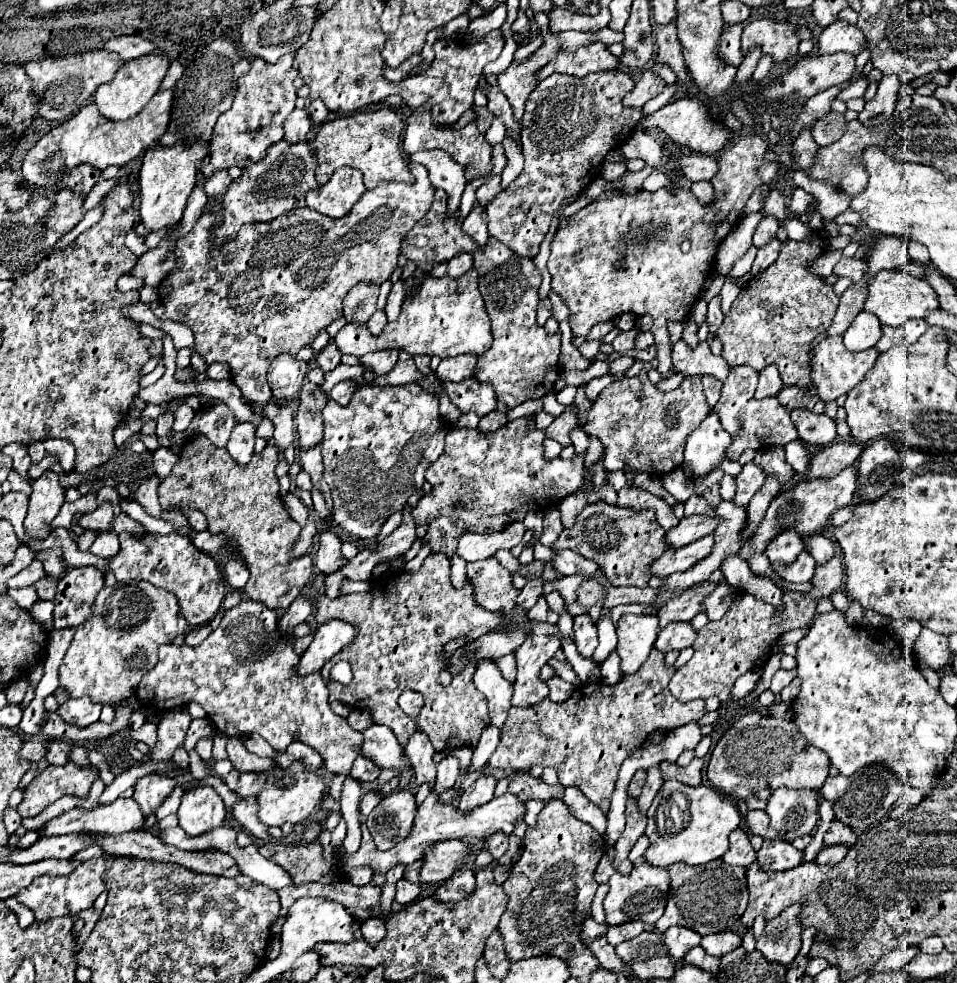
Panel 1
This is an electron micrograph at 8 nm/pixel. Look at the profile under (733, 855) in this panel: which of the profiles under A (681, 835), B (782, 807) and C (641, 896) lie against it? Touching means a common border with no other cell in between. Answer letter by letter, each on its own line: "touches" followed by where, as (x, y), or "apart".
A: touches (728, 840)
B: apart
C: apart

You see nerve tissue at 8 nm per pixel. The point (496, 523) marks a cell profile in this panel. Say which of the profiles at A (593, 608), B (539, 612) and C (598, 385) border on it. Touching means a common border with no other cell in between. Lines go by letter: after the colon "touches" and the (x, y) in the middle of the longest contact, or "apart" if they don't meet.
A: apart
B: apart
C: apart

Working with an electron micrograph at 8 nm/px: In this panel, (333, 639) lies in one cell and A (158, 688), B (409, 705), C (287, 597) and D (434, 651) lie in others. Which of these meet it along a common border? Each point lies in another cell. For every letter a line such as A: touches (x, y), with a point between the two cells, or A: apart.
A: touches (302, 675)
B: apart
C: apart
D: touches (347, 644)

